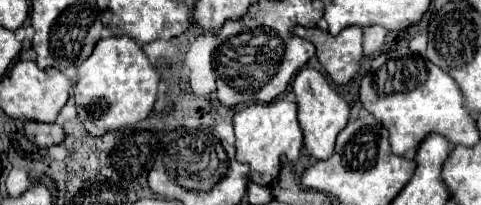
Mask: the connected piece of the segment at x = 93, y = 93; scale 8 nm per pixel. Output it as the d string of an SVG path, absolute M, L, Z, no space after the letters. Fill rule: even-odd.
M128 36L102 38L96 50L78 66L78 80L74 84L74 100L78 106L78 118L90 136L102 136L106 132L136 124L144 120L156 102L160 76L150 64L142 48Z

